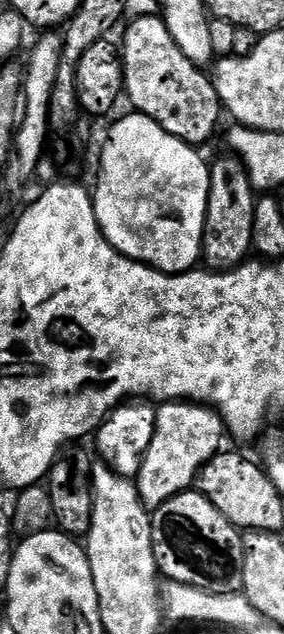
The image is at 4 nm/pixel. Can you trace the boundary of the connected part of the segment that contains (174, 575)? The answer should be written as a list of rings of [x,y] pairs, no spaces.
[[[197,489],[182,491],[151,511],[153,553],[160,572],[172,583],[184,583],[209,593],[233,595],[243,590],[243,536]]]

